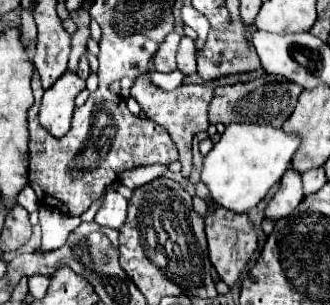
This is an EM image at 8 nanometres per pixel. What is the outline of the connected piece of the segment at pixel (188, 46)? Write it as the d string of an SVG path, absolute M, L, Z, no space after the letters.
M183 36L181 44L179 44L179 52L177 52L177 68L189 76L195 74L195 42L189 36Z

